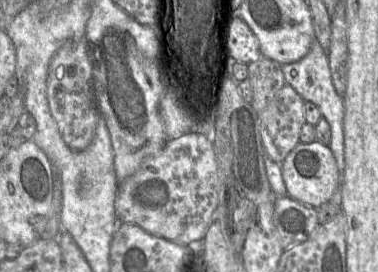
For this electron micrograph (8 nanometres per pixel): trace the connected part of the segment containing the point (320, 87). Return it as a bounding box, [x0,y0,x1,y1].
[282,40,345,206]

